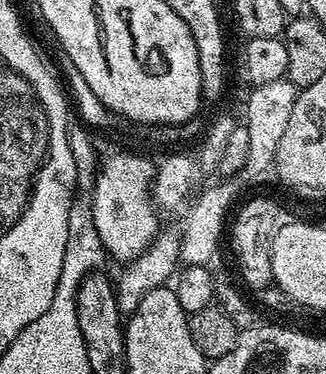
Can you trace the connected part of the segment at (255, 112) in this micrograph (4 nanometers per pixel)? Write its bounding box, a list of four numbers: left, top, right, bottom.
[180,78,297,266]

